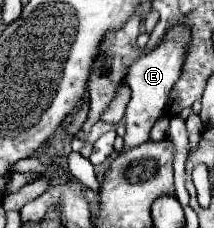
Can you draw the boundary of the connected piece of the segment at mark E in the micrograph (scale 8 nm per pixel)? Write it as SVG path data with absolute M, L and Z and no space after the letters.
M176 24L172 30L168 30L168 34L160 42L160 46L156 46L148 54L140 56L130 66L126 82L128 82L128 86L132 90L132 98L130 98L126 114L124 114L124 126L126 126L126 136L124 136L126 144L124 144L124 150L140 146L142 142L146 142L148 134L150 134L150 130L154 126L154 122L164 114L170 90L174 88L174 84L180 78L190 38L192 38L192 30L186 24Z

